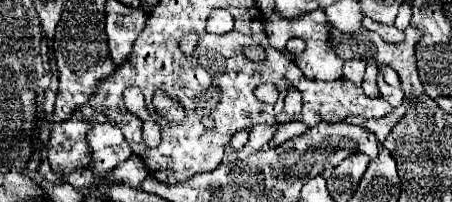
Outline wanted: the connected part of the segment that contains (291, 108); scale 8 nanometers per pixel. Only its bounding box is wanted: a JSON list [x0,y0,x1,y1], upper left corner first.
[284,88,300,116]

